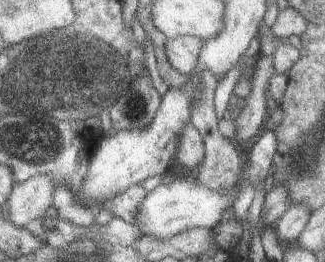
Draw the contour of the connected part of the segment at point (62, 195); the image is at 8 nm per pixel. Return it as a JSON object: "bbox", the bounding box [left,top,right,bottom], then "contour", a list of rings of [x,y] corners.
{"bbox":[52,186,95,227],"contour":[[[65,186],[55,187],[52,192],[52,204],[58,220],[72,222],[76,226],[87,227],[93,223],[95,212],[90,206],[86,207],[72,196]]]}

